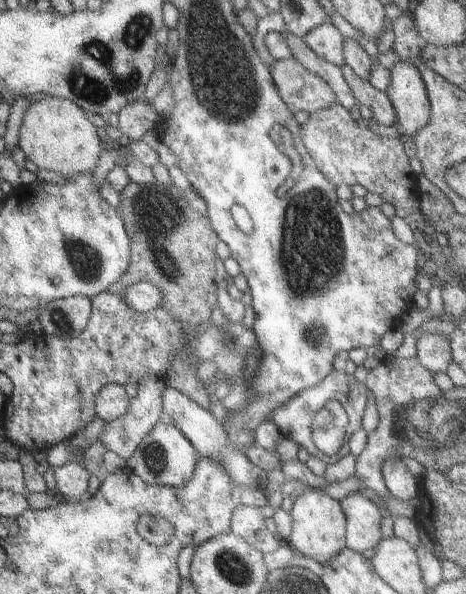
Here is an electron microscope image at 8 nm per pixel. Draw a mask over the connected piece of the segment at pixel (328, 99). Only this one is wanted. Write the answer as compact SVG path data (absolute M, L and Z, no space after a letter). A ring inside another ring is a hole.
M291 56L274 61L268 68L276 92L292 114L298 111L311 114L336 103L329 86Z

